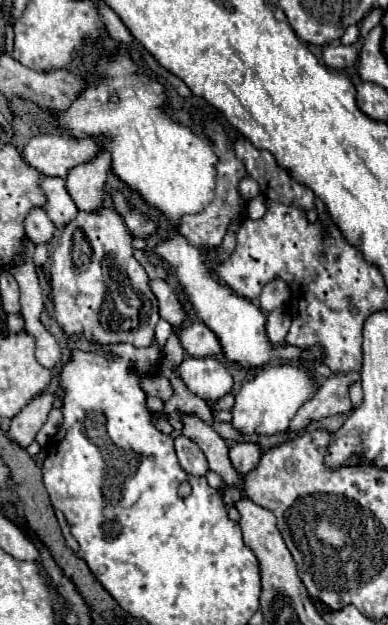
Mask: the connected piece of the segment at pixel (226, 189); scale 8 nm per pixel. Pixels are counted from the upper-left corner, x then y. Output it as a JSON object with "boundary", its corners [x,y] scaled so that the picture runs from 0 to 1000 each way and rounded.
{"boundary":[[[534,192],[528,195],[528,218],[549,227],[549,243],[559,246],[564,259],[559,259],[559,301],[554,301],[554,320],[513,342],[477,342],[466,349],[466,355],[456,358],[456,371],[482,381],[482,387],[503,397],[518,400],[544,400],[554,394],[564,394],[564,387],[575,384],[575,378],[585,374],[595,355],[616,346],[631,346],[631,317],[616,310],[616,291],[637,282],[631,262],[621,262],[621,256],[611,256],[606,243],[601,243],[601,227],[590,224],[580,205],[559,195],[559,192]]]}

